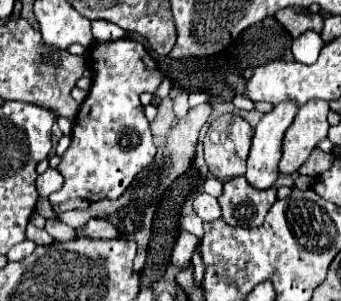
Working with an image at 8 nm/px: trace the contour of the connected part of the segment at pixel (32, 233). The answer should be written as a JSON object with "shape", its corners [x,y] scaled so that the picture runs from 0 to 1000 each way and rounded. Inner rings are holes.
{"shape":[[[88,738],[85,748],[79,748],[79,794],[103,801],[109,814],[138,814],[138,807],[150,807],[150,801],[155,801],[155,794],[138,781],[138,767],[132,767],[132,761],[109,761],[109,754]]]}

